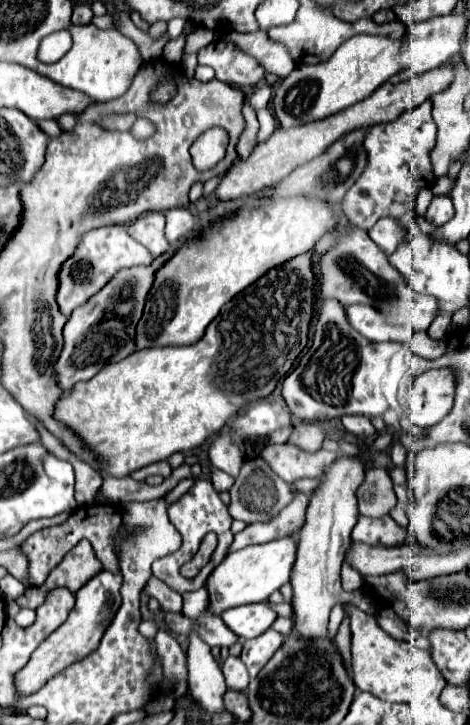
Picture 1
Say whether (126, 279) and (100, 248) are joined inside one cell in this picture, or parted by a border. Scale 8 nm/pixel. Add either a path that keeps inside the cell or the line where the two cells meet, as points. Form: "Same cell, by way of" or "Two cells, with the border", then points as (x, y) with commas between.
Two cells, with the border (105, 284), (108, 284), (109, 280), (112, 280), (113, 276), (116, 276), (116, 273), (118, 271), (121, 271), (125, 268), (140, 265)

